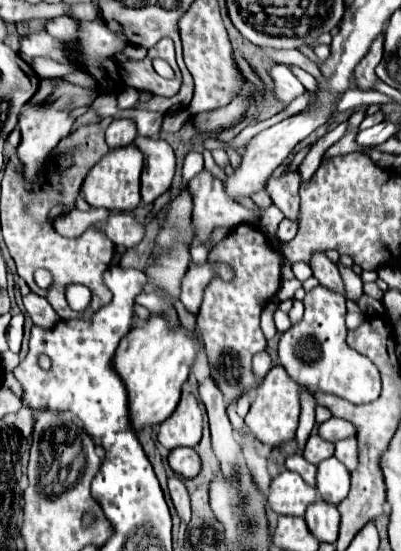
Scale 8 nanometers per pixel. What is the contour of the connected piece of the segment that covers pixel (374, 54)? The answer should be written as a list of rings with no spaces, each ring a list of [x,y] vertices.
[[[383,35],[377,37],[369,49],[369,53],[361,59],[361,63],[355,67],[353,77],[357,83],[357,89],[361,91],[371,91],[375,87],[377,75],[375,75],[375,67],[383,57]]]

